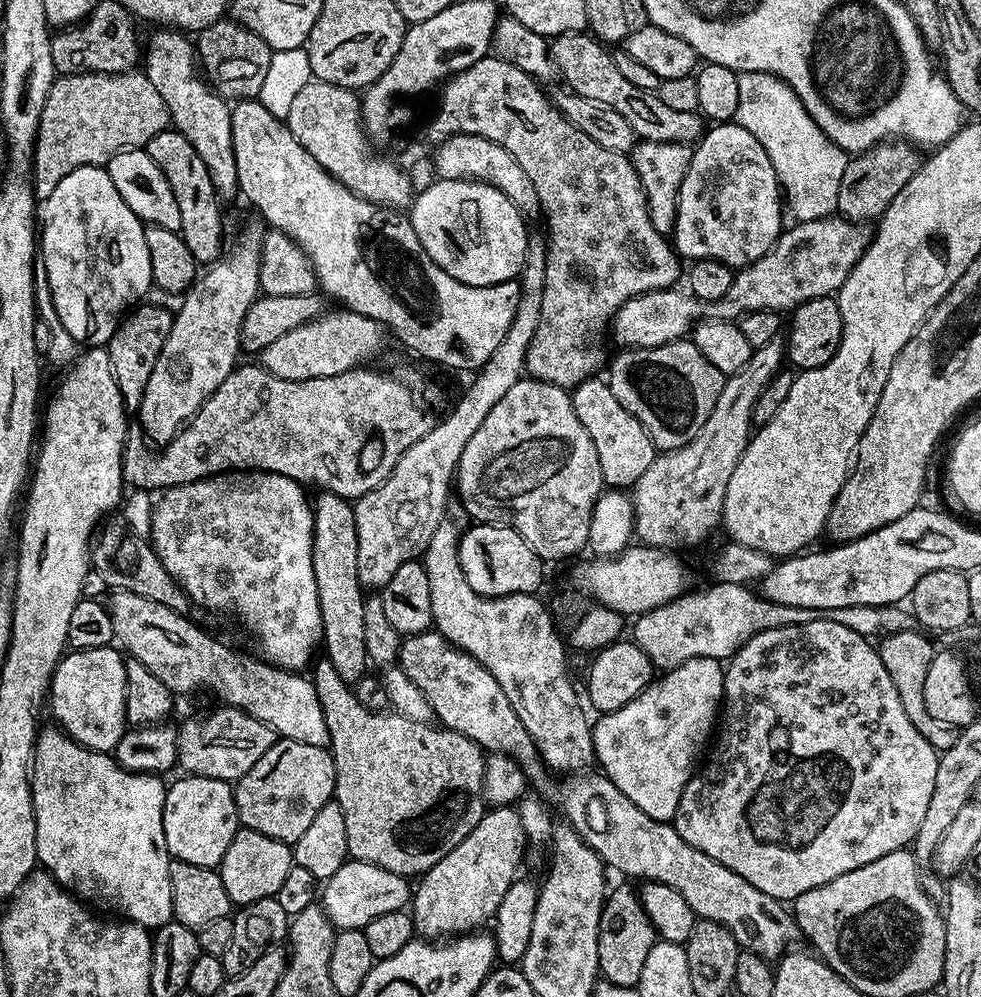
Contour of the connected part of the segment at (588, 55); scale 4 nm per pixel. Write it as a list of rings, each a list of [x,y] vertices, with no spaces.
[[[587,31],[564,32],[555,37],[550,44],[550,55],[557,73],[564,75],[564,80],[584,100],[593,100],[596,106],[604,105],[610,110],[617,111],[633,128],[640,140],[653,140],[656,143],[680,143],[691,145],[699,141],[706,131],[706,124],[696,112],[683,112],[682,110],[670,110],[670,106],[662,106],[662,102],[651,92],[636,89],[634,82],[629,82],[618,70],[613,53],[595,36]]]

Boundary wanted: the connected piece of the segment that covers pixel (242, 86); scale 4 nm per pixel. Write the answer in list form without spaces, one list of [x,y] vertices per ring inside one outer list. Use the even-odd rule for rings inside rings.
[[[225,18],[218,24],[210,25],[209,28],[199,29],[199,59],[207,71],[209,68],[214,75],[220,76],[218,88],[221,93],[227,94],[229,97],[236,96],[235,98],[259,97],[260,91],[264,89],[264,80],[270,70],[272,47],[257,32],[251,32],[238,22],[231,24],[230,20]]]

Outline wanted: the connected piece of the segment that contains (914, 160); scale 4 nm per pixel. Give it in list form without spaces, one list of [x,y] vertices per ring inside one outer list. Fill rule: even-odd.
[[[881,142],[853,155],[838,186],[836,212],[843,219],[853,222],[875,221],[883,216],[890,202],[894,202],[898,190],[902,190],[902,186],[906,186],[906,182],[910,182],[910,178],[914,178],[914,174],[920,169],[922,160],[921,157],[916,157],[915,151],[917,149],[908,142]]]

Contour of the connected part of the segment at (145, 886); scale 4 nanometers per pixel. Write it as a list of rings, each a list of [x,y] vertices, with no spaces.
[[[41,731],[36,745],[36,759],[32,773],[32,805],[36,811],[36,859],[52,877],[60,883],[61,888],[72,893],[73,896],[93,905],[101,904],[109,908],[109,913],[119,914],[123,919],[141,924],[149,930],[159,930],[164,924],[173,919],[172,911],[172,865],[173,857],[168,855],[166,834],[164,833],[164,793],[166,784],[161,777],[147,772],[130,772],[107,752],[96,752],[92,748],[82,746],[77,740],[63,731]]]

